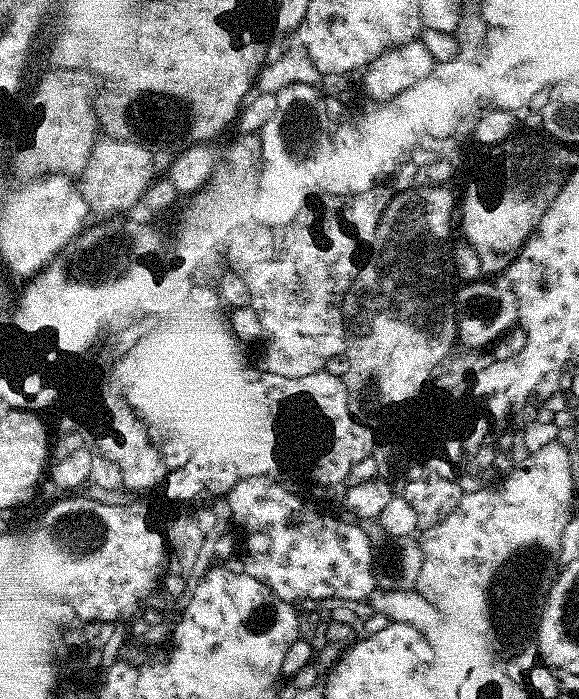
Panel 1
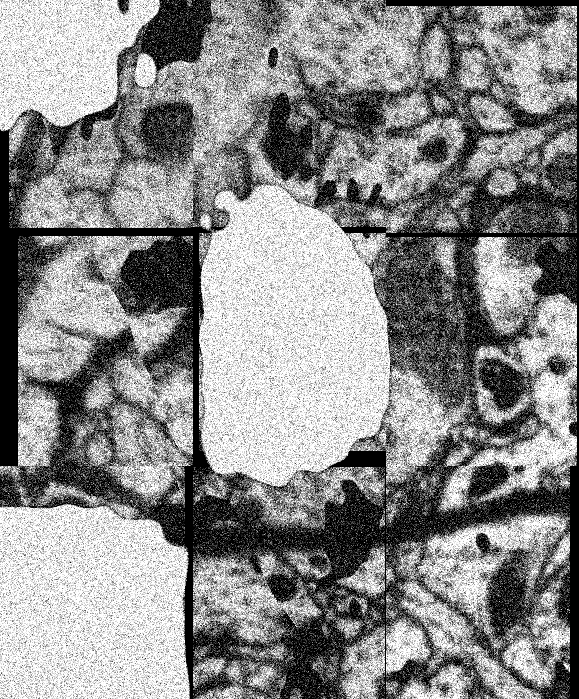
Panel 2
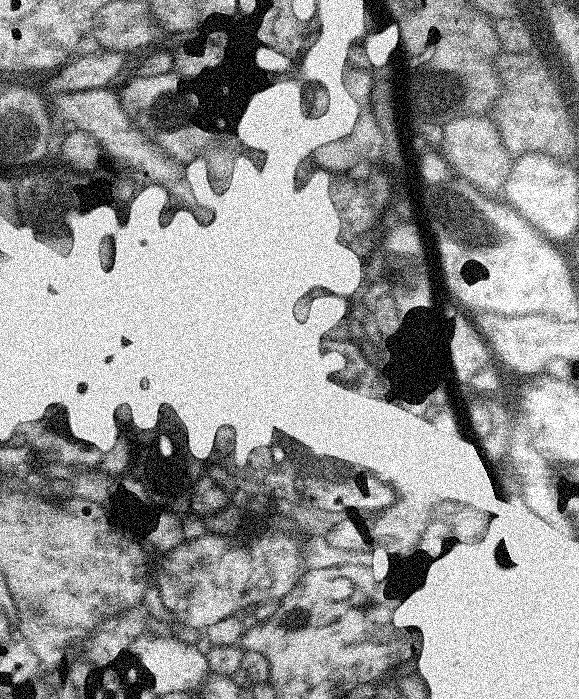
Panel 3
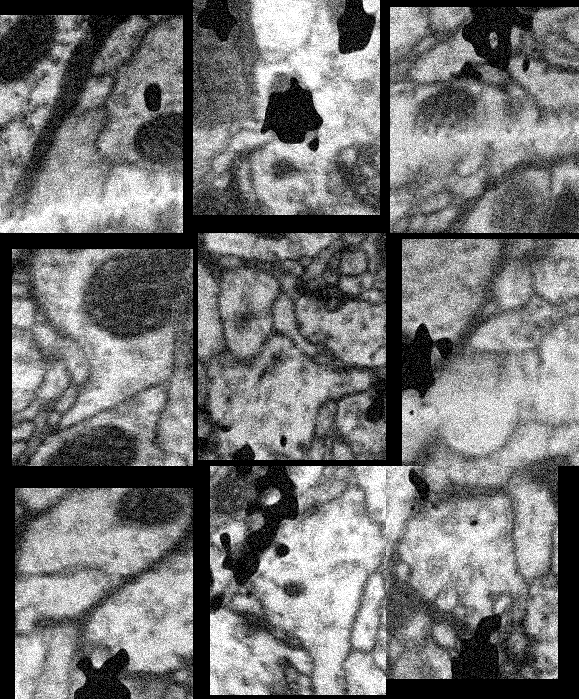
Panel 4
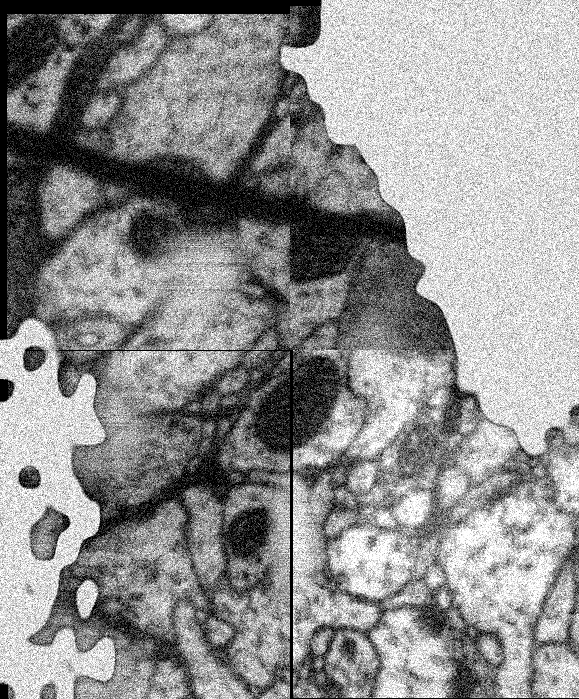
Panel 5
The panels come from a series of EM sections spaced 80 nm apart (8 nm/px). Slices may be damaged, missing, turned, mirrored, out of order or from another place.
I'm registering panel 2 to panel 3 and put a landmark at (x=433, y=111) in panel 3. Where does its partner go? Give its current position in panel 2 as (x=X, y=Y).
(x=175, y=152)

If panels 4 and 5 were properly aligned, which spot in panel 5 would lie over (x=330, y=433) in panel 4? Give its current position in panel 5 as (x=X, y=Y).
(x=324, y=659)

